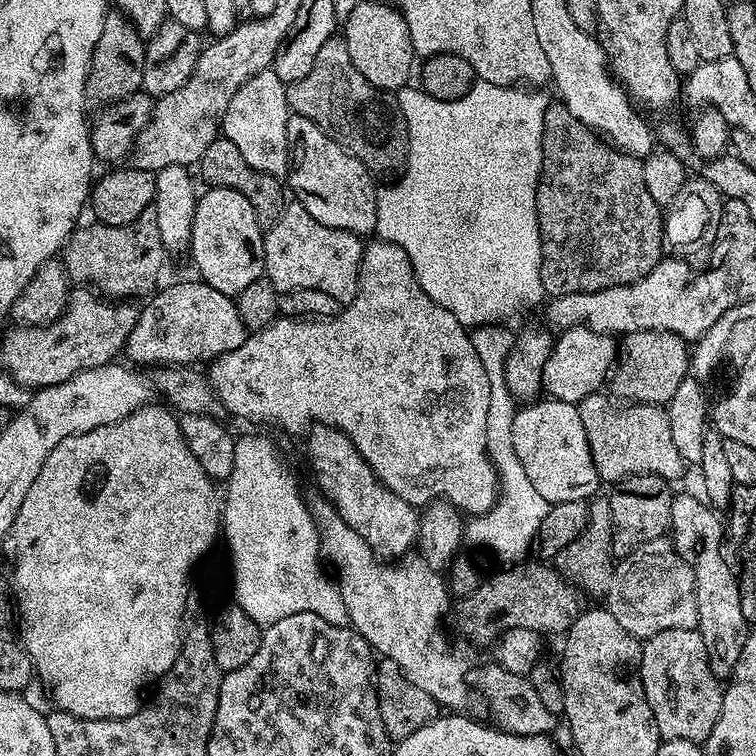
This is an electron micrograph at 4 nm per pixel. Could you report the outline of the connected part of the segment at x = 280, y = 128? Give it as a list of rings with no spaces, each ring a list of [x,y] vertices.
[[[274,71],[259,72],[247,80],[230,98],[222,125],[223,139],[234,142],[242,158],[254,170],[267,176],[284,178],[288,175],[288,89]]]

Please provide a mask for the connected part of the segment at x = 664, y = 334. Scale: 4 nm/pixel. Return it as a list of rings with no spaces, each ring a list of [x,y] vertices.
[[[666,330],[630,332],[619,341],[618,359],[610,376],[610,388],[612,384],[613,390],[624,402],[667,406],[674,394],[680,391],[680,383],[689,372],[689,341]]]

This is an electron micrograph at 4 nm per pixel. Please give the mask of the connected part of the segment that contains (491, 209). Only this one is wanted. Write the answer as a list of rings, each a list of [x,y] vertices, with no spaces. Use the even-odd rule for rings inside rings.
[[[401,108],[400,113],[408,127],[408,164],[399,180],[379,189],[376,205],[378,222],[375,235],[381,240],[398,246],[410,258],[414,274],[438,306],[450,310],[454,318],[471,330],[486,324],[508,322],[519,308],[536,304],[545,299],[546,293],[540,277],[540,223],[536,213],[536,187],[540,181],[542,166],[542,138],[544,137],[544,115],[548,108]]]

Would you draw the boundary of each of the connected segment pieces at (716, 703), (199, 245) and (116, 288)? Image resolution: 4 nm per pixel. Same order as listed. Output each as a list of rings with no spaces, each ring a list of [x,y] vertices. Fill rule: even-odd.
[[[671,628],[647,637],[640,650],[639,670],[644,697],[650,702],[661,741],[689,740],[700,744],[707,740],[722,712],[724,688],[710,670],[706,642],[702,642],[699,631]]]
[[[209,187],[199,193],[194,210],[190,253],[199,279],[233,298],[250,282],[261,279],[264,271],[264,232],[254,214],[254,206],[238,190]]]
[[[152,210],[143,212],[133,224],[127,224],[119,228],[99,222],[91,222],[85,226],[77,227],[72,233],[72,237],[62,249],[62,263],[67,270],[69,277],[77,285],[91,286],[97,293],[108,298],[136,298],[132,296],[144,296],[157,291],[161,283],[160,271],[164,268],[164,258],[166,251],[159,237],[158,222]]]

